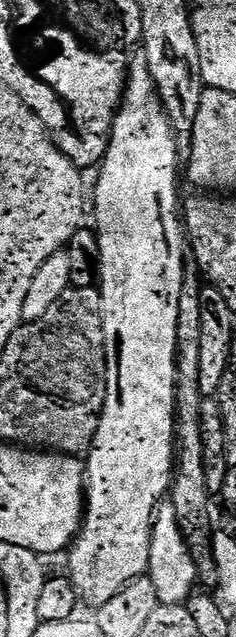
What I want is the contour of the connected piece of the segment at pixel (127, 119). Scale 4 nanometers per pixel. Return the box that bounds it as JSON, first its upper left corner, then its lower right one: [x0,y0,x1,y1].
[67,63,187,607]

